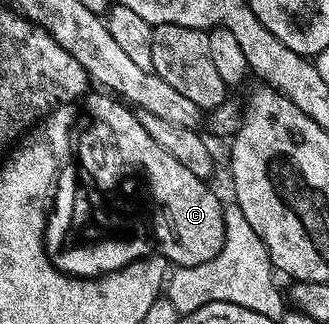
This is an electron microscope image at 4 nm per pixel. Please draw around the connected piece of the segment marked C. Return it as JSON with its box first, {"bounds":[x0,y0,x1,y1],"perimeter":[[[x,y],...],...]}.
{"bounds":[86,91,225,269],"perimeter":[[[91,91],[86,97],[91,101],[91,110],[110,123],[111,129],[115,129],[115,137],[119,137],[119,146],[124,155],[131,157],[131,161],[143,164],[147,173],[151,173],[151,185],[155,185],[155,189],[149,197],[159,197],[159,201],[171,209],[171,217],[175,217],[175,222],[169,227],[170,232],[175,233],[175,241],[161,249],[162,255],[172,266],[181,269],[209,263],[209,259],[217,256],[225,243],[224,202],[219,202],[218,195],[207,186],[210,184],[204,178],[193,175],[193,171],[177,163],[177,159],[173,159],[165,147],[160,147],[153,140],[149,131],[141,127],[132,106],[106,91]]]}

